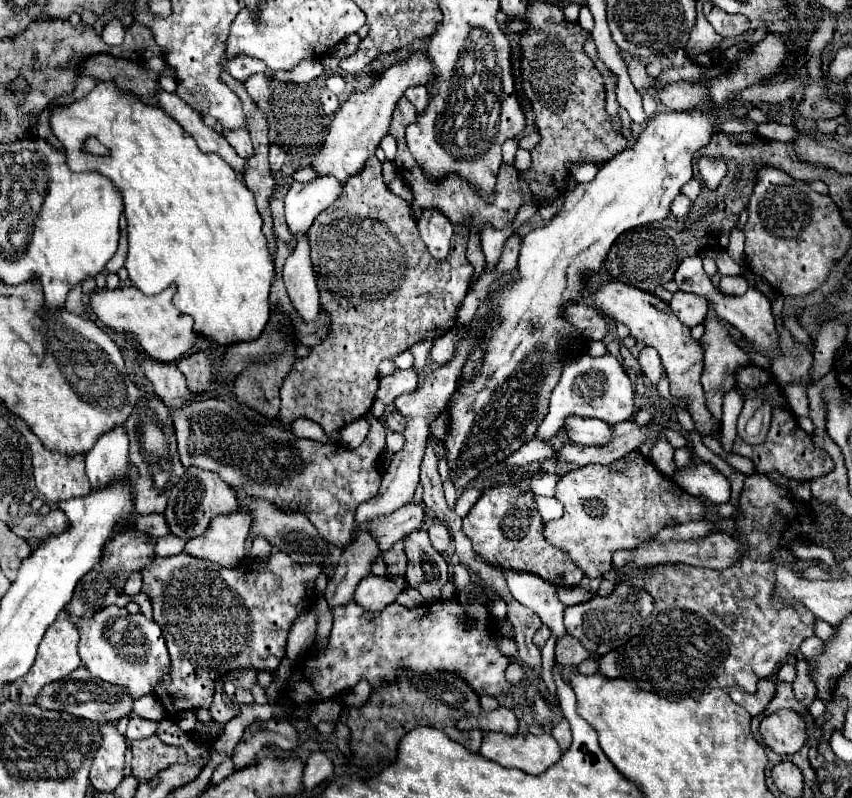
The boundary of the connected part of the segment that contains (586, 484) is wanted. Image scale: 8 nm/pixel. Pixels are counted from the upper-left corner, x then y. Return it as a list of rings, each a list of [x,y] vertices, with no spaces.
[[[640,452],[626,454],[628,460],[632,460],[632,468],[622,472],[610,472],[606,466],[600,464],[588,464],[584,468],[566,472],[558,484],[554,498],[564,506],[564,514],[558,520],[544,522],[544,538],[548,544],[562,548],[566,556],[584,572],[588,578],[604,578],[612,570],[612,554],[618,550],[630,550],[638,546],[642,540],[652,540],[656,534],[666,526],[666,522],[674,520],[678,524],[702,520],[704,518],[704,502],[684,492],[678,484],[674,484],[670,478],[662,476],[648,458],[640,456]]]

